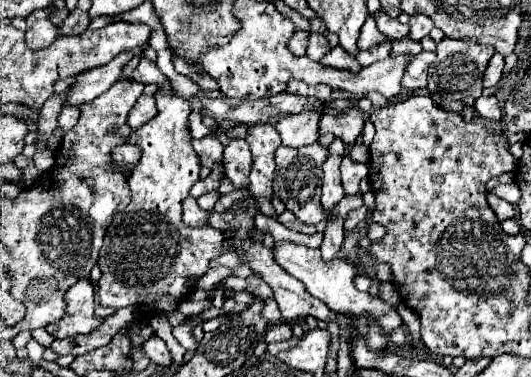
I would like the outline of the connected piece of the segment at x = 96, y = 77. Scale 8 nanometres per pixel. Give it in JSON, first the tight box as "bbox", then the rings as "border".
{"bbox":[67,48,143,106],"border":[[[137,48],[133,52],[127,54],[119,54],[119,58],[113,58],[109,64],[105,66],[97,66],[93,70],[87,70],[83,74],[79,74],[75,78],[75,84],[69,88],[67,92],[67,106],[81,106],[85,102],[91,102],[93,98],[101,96],[103,92],[107,92],[111,88],[113,82],[117,82],[121,78],[123,66],[135,56],[141,54],[143,48]]]}

